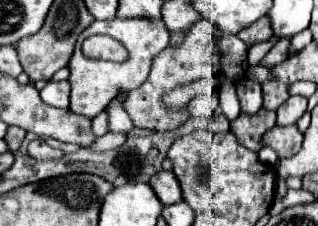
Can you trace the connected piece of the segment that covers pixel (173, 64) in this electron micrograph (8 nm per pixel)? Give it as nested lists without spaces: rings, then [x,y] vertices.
[[[199,18],[183,36],[183,42],[177,48],[165,48],[161,54],[155,56],[151,64],[149,78],[135,90],[129,92],[127,100],[123,102],[123,110],[129,114],[135,128],[151,128],[151,130],[173,130],[179,128],[187,120],[187,110],[183,114],[175,114],[173,110],[167,110],[161,102],[163,94],[167,90],[173,90],[175,86],[181,86],[183,82],[199,80],[199,78],[213,78],[215,70],[213,66],[221,68],[221,52],[217,46],[217,40],[225,36],[213,22],[207,22],[207,18]]]

